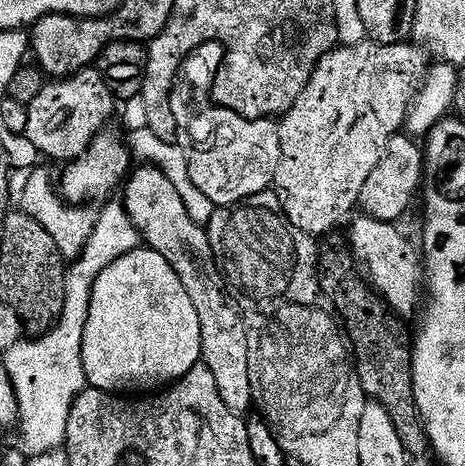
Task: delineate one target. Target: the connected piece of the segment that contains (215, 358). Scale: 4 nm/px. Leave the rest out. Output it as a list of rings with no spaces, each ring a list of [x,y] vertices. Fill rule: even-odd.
[[[141,165],[130,177],[125,187],[123,211],[137,226],[147,246],[152,251],[163,253],[163,257],[171,261],[171,269],[179,273],[179,281],[183,281],[183,289],[187,289],[195,305],[195,313],[199,313],[201,358],[207,369],[215,373],[215,385],[219,385],[223,405],[236,415],[248,416],[254,399],[247,365],[245,320],[226,288],[225,276],[217,268],[208,230],[202,224],[191,221],[191,213],[187,213],[187,205],[183,205],[177,186],[156,165]]]

